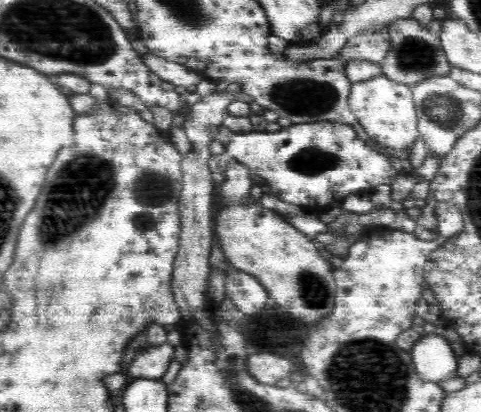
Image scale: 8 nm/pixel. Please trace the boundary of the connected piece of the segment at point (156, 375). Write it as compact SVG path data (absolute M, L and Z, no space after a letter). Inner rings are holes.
M170 343L148 348L139 352L128 366L128 374L132 380L162 381L168 372L175 354L175 346Z

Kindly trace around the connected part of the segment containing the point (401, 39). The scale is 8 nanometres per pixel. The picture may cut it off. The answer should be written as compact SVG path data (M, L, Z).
M397 16L386 25L390 35L390 42L392 42L390 44L392 45L392 50L382 60L382 72L386 73L388 77L410 85L420 77L441 75L449 72L451 65L447 62L444 53L441 52L437 35L432 35L420 21L412 16Z

